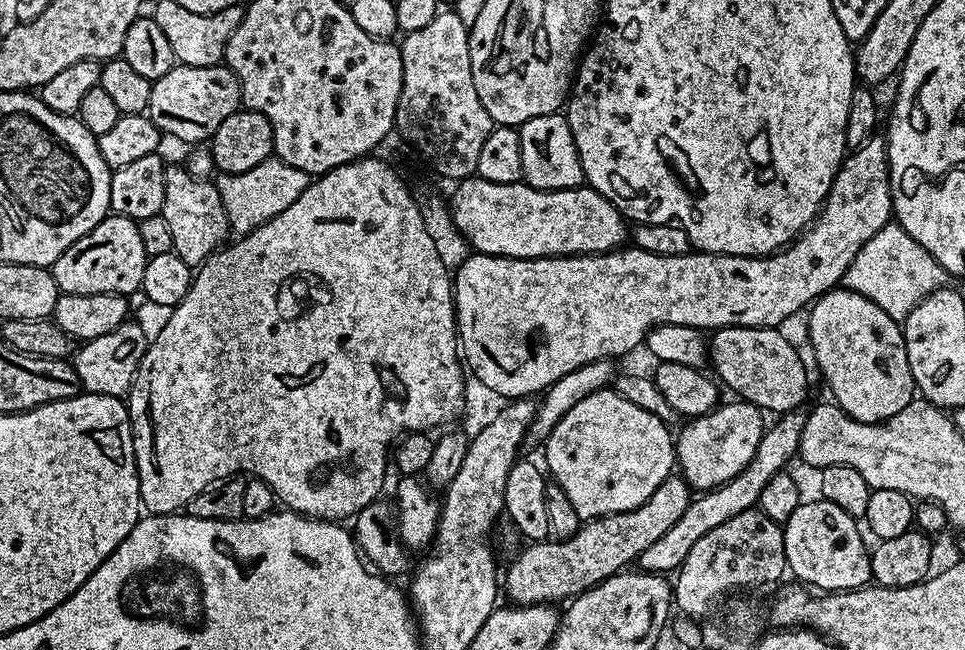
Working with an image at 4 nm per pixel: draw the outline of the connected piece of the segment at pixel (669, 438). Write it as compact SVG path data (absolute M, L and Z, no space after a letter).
M615 389L596 391L590 394L590 398L582 398L578 406L571 408L549 434L543 445L544 460L549 468L547 471L556 485L566 490L566 498L570 498L574 510L578 510L581 521L634 510L646 502L673 471L674 436L668 428L665 421L659 420L648 410L639 409L618 395Z

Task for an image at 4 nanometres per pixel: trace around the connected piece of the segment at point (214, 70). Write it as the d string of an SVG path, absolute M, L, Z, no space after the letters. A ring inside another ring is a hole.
M177 63L162 78L152 81L150 102L146 113L165 137L173 136L184 144L199 140L211 141L212 136L241 107L240 83L223 63L214 66L190 66Z

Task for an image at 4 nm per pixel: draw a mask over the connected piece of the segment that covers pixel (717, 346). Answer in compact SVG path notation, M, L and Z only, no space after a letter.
M777 328L717 329L708 340L708 360L714 366L713 373L725 387L734 390L741 401L761 411L783 414L804 406L808 396L808 366Z

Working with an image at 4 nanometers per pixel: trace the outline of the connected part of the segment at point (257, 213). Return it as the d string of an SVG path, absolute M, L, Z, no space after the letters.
M275 158L258 162L258 166L245 172L230 172L219 178L221 180L215 181L216 189L220 191L231 231L236 234L252 232L270 218L282 214L286 206L298 202L298 194L302 194L302 190L306 190L310 183L307 172Z

